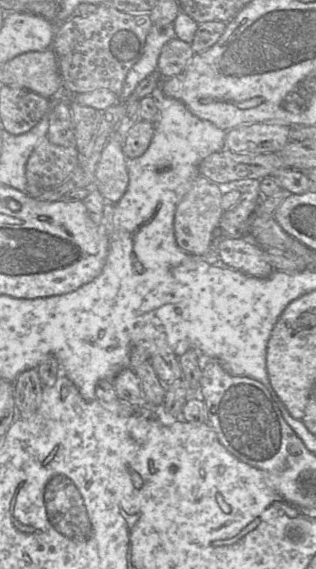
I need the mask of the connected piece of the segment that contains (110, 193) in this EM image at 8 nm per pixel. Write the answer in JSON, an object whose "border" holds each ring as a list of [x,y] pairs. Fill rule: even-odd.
{"border":[[[114,132],[107,140],[96,166],[93,186],[106,201],[116,204],[128,187],[123,140]]]}

